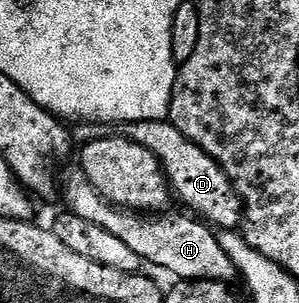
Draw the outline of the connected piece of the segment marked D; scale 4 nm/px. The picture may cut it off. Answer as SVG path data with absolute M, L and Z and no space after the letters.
M167 119L143 120L123 125L122 135L127 140L146 146L164 168L169 189L185 204L189 213L195 214L203 223L216 230L237 231L244 223L244 200L238 193L226 170L206 154L190 138L186 138Z

